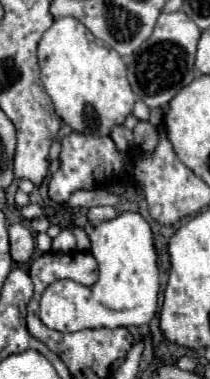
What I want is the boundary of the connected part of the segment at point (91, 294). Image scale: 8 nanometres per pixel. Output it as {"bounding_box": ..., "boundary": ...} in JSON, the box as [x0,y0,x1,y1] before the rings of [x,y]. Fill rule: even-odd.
{"bounding_box":[41,212,160,332],"boundary":[[[123,212],[113,220],[101,222],[91,232],[91,254],[99,264],[99,280],[93,286],[77,282],[53,282],[41,296],[41,320],[47,328],[59,332],[77,332],[85,328],[119,328],[119,326],[141,326],[149,324],[156,315],[160,290],[157,252],[153,246],[153,234],[145,218],[137,212]]]}

